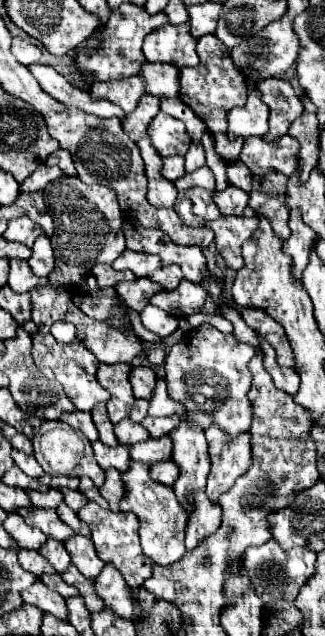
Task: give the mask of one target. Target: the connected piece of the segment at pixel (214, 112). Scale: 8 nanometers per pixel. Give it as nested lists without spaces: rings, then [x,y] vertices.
[[[206,36],[198,40],[198,56],[200,56],[200,66],[196,68],[182,68],[178,78],[180,78],[180,100],[190,106],[208,126],[212,138],[214,138],[214,148],[216,152],[228,162],[238,162],[240,158],[240,148],[244,144],[244,138],[234,138],[230,140],[226,134],[226,112],[234,106],[242,106],[246,102],[246,82],[242,74],[238,74],[238,68],[230,62],[230,48],[222,46],[216,36]]]

